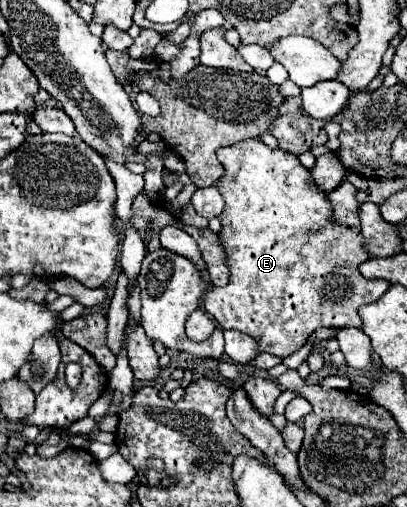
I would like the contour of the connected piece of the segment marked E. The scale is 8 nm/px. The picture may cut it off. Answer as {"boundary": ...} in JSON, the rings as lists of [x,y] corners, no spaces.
{"boundary":[[[245,140],[235,146],[221,146],[217,158],[225,168],[219,192],[225,200],[221,212],[221,244],[231,266],[227,286],[209,288],[203,308],[223,330],[239,330],[257,338],[261,352],[291,356],[319,328],[361,328],[357,308],[379,300],[391,286],[387,280],[369,280],[359,272],[359,264],[373,258],[365,250],[365,240],[355,228],[333,222],[333,204],[327,194],[313,184],[307,168],[293,154],[271,150],[261,140]]]}

